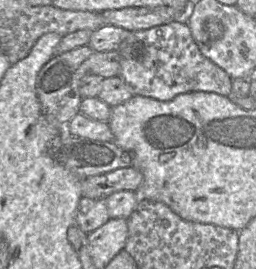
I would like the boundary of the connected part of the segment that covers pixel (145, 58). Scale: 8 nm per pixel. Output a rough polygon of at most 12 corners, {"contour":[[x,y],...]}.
{"contour":[[184,20],[131,31],[118,48],[134,95],[232,95]]}

